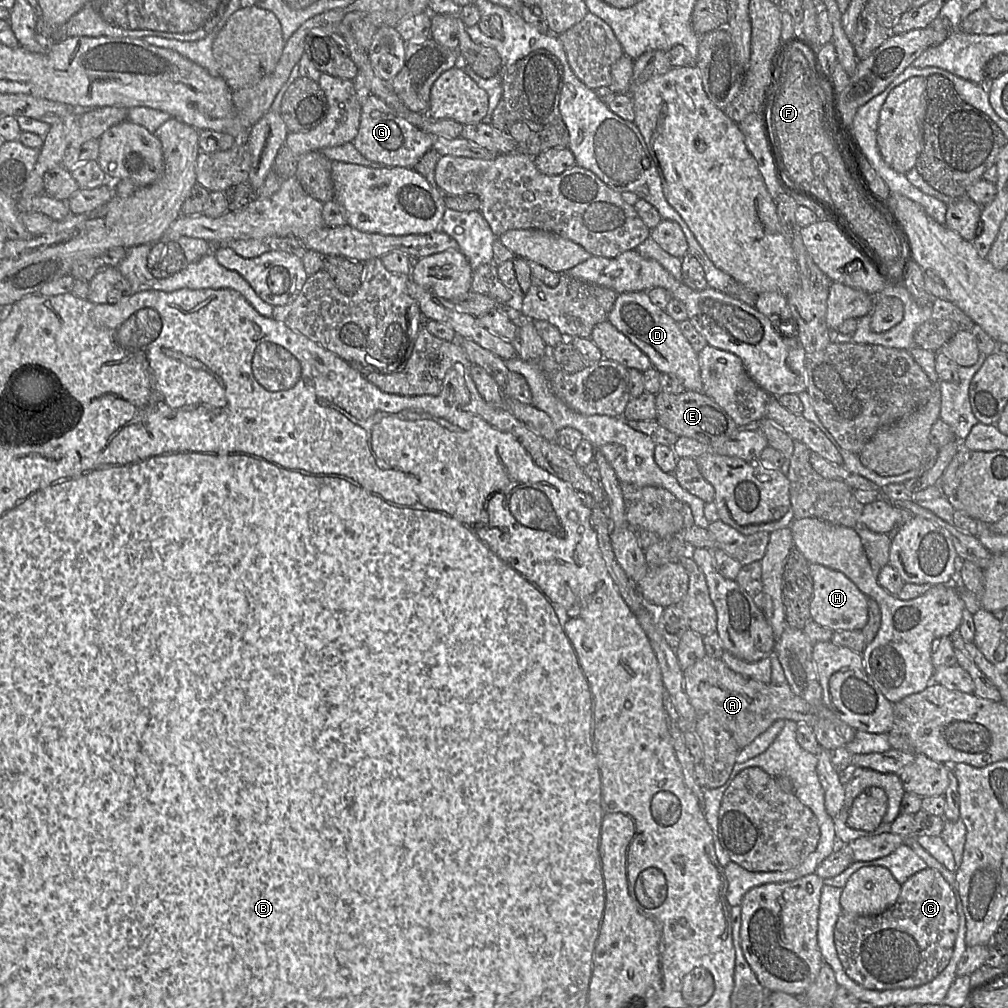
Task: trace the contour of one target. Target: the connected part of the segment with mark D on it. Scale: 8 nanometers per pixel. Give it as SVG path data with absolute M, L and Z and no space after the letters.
M647 292L619 294L607 321L649 357L653 368L678 378L685 390L703 392L698 353L681 333L679 323L653 304Z

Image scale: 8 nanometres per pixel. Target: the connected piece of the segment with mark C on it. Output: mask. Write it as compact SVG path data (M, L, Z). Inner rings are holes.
M927 867L901 884L897 901L877 915L841 912L834 928L834 944L846 974L870 990L914 988L936 978L949 964L959 928L953 888L936 869Z

